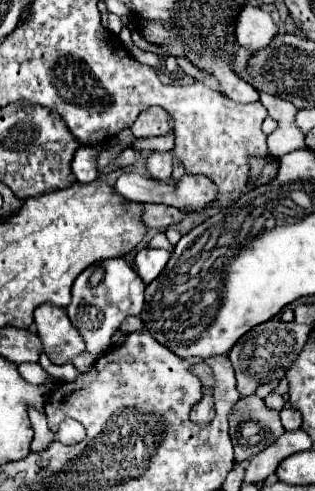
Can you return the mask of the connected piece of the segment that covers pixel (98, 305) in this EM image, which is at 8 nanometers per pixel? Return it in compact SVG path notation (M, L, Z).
M104 259L86 267L72 285L72 299L66 313L72 325L86 341L86 351L102 355L110 349L110 337L120 329L122 321L130 315L140 315L144 307L144 281L124 259Z

